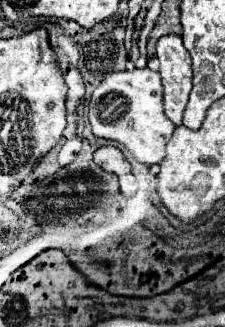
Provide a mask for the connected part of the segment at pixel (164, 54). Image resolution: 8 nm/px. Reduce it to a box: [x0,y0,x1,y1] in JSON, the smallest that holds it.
[157,35,191,125]

